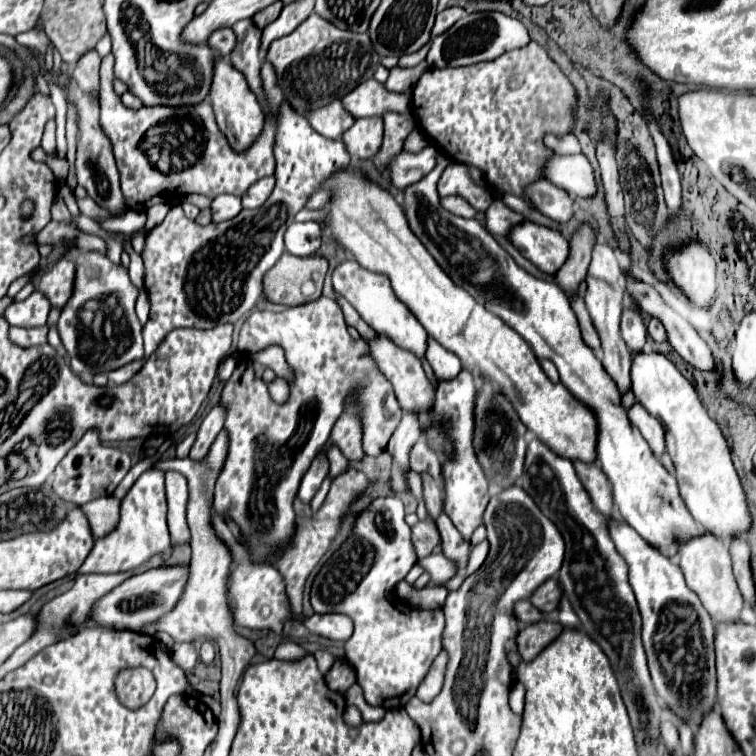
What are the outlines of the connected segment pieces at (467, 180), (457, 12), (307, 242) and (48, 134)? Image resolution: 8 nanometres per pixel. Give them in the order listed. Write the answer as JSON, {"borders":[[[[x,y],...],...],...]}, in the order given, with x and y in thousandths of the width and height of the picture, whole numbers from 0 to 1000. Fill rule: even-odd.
{"borders":[[[[589,222],[581,235],[578,251],[583,262],[597,257],[612,259],[628,278],[644,278],[647,267],[652,265],[652,259],[620,233],[618,222]]],[[[597,8],[597,11],[589,11],[586,16],[581,16],[578,24],[575,24],[570,48],[581,48],[581,45],[586,45],[589,40],[594,40],[612,19],[615,19],[615,13],[612,13],[610,8]]],[[[398,294],[377,307],[377,328],[388,339],[411,339],[425,325],[425,299],[419,294]]],[[[67,159],[67,161],[60,167],[60,177],[57,177],[54,196],[57,196],[60,201],[70,201],[70,198],[73,198],[73,159]]]]}

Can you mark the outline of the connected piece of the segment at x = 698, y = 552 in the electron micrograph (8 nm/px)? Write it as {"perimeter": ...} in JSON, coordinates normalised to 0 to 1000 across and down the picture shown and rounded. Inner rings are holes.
{"perimeter":[[[935,701],[925,706],[922,712],[909,712],[898,714],[898,728],[896,728],[896,743],[898,751],[906,759],[906,767],[914,780],[922,783],[927,791],[933,807],[940,812],[943,820],[948,823],[972,823],[978,820],[978,810],[983,804],[983,791],[975,778],[975,770],[967,757],[967,738],[962,730],[962,720],[951,712],[943,712]]]}

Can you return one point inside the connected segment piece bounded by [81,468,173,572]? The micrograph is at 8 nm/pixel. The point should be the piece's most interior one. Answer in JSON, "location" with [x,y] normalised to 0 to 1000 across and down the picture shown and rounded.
{"location":[188,705]}

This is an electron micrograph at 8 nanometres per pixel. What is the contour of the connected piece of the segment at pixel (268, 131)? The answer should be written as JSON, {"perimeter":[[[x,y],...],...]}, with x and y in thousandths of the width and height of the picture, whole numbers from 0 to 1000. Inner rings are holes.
{"perimeter":[[[142,71],[134,79],[131,98],[134,98],[134,119],[131,119],[134,167],[149,190],[149,204],[152,204],[155,225],[160,233],[160,254],[163,254],[163,262],[165,262],[165,270],[171,278],[192,280],[208,267],[226,267],[237,259],[247,259],[255,254],[271,257],[276,262],[284,262],[290,257],[319,259],[340,238],[345,238],[351,233],[361,233],[361,225],[364,225],[361,183],[364,183],[364,172],[366,172],[366,140],[372,140],[374,124],[364,114],[364,106],[361,106],[364,93],[358,85],[351,82],[345,87],[345,108],[348,108],[351,132],[356,135],[358,151],[351,151],[351,167],[348,167],[345,177],[321,201],[308,201],[300,183],[287,169],[279,138],[274,132],[263,135],[261,140],[187,140],[187,146],[173,146],[173,143],[165,143],[160,138],[157,127],[149,122],[149,71]],[[221,159],[226,159],[226,161],[247,159],[250,161],[250,164],[245,164],[247,169],[239,172],[239,180],[242,180],[239,185],[245,185],[242,193],[247,193],[247,206],[242,209],[242,220],[237,225],[229,222],[221,230],[216,230],[197,214],[192,201],[184,196],[184,188],[197,169],[208,167],[210,161],[221,161]]]}

